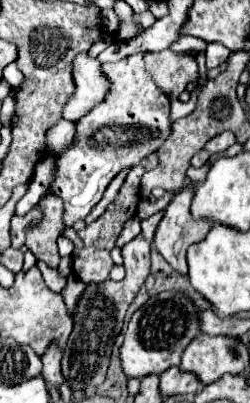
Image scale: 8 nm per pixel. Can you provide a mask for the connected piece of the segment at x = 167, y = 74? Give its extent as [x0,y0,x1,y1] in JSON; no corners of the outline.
[147,50,199,98]

